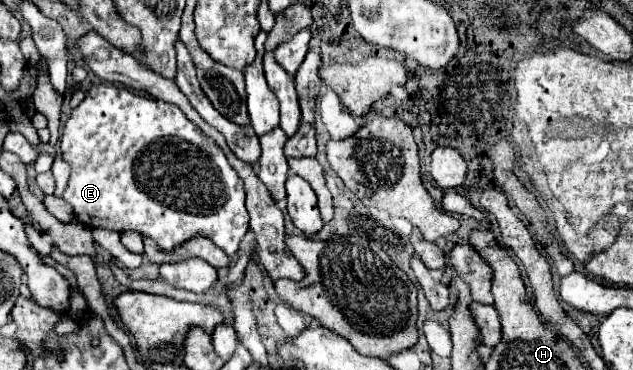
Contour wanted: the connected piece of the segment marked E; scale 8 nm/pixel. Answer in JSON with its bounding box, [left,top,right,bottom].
[61,83,249,257]

